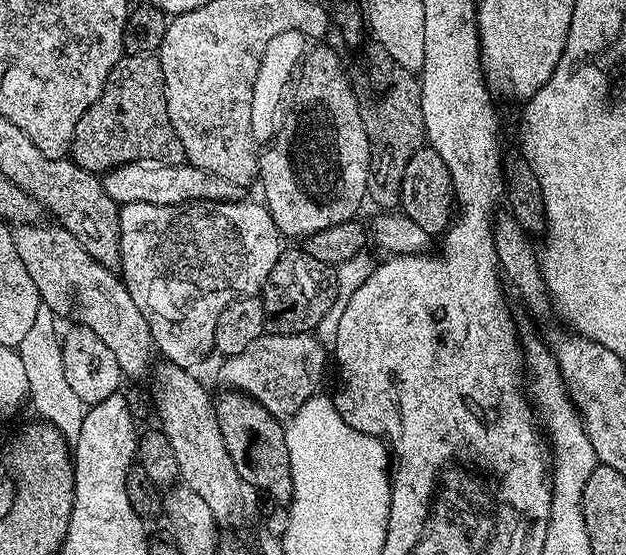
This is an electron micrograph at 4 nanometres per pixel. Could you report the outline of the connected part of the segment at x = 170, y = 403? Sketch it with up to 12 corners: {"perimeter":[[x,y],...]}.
{"perimeter":[[193,370],[152,371],[181,482],[223,526],[244,484]]}

